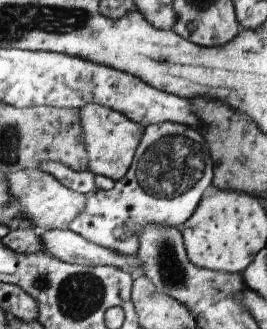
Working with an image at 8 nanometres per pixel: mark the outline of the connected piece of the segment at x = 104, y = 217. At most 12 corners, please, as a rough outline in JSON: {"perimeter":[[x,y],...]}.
{"perimeter":[[148,125],[128,175],[68,228],[132,256],[182,234],[212,183],[196,128]]}

